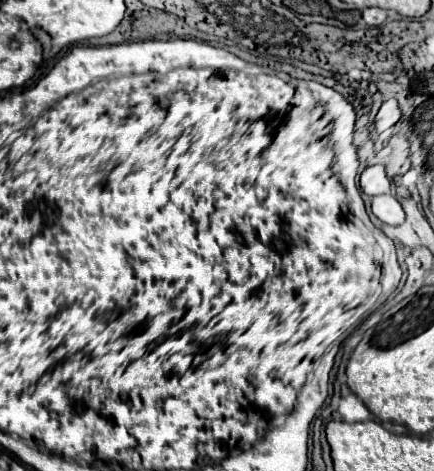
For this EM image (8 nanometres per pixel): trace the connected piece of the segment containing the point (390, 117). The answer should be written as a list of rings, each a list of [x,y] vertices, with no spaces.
[[[387,99],[387,101],[381,105],[381,109],[379,109],[377,117],[375,117],[375,129],[377,129],[377,133],[393,127],[393,125],[399,121],[399,117],[401,117],[399,103],[397,103],[395,99]]]

